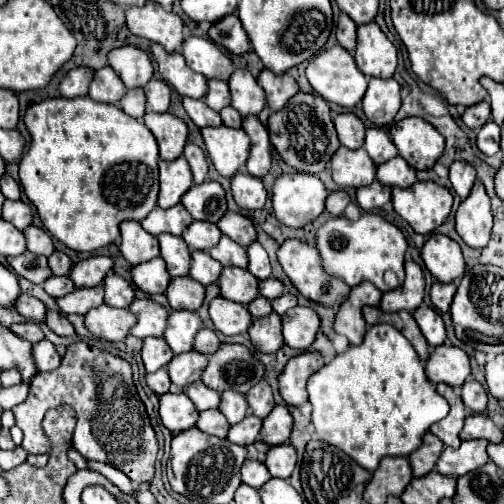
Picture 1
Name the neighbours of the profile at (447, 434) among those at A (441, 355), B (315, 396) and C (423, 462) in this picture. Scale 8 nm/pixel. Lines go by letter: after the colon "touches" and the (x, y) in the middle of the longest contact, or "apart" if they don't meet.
A: touches (448, 385)
B: touches (445, 401)
C: touches (437, 437)

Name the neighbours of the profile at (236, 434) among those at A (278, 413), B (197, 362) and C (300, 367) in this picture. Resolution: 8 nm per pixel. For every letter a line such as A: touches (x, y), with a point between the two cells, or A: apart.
A: touches (260, 428)
B: apart
C: apart

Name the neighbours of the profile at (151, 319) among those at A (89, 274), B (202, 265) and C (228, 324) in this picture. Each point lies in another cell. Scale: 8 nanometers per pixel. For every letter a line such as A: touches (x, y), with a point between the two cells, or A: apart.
A: apart
B: apart
C: apart

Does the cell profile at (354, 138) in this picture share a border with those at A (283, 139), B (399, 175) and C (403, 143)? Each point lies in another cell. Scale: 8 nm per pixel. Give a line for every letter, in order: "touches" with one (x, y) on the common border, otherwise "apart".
A: touches (335, 131)
B: apart
C: apart

